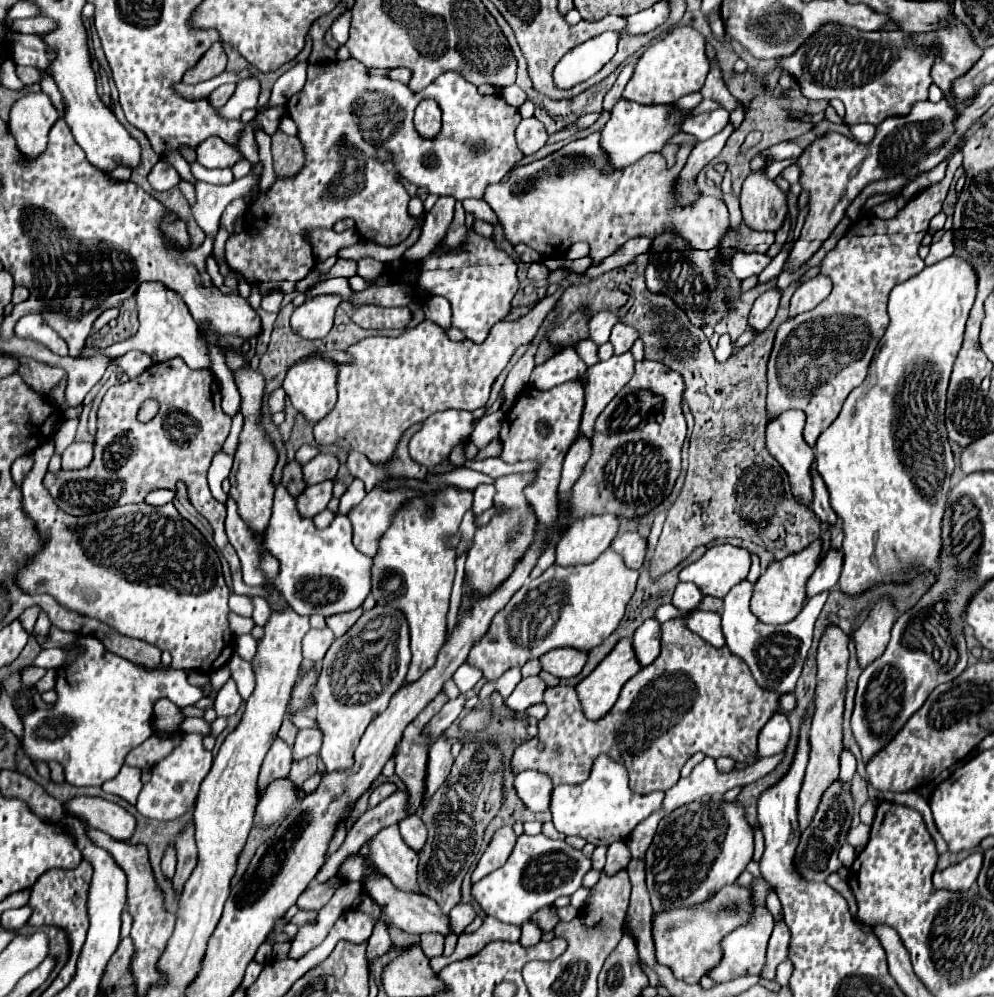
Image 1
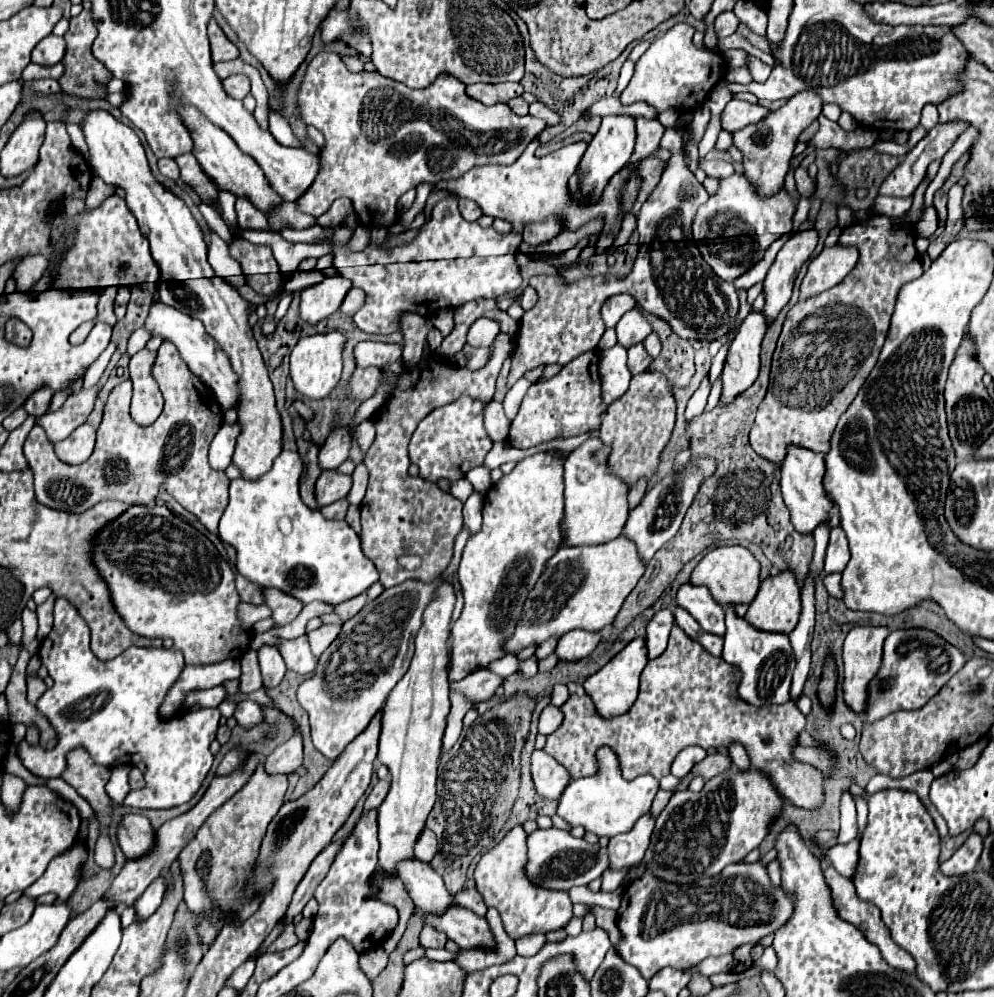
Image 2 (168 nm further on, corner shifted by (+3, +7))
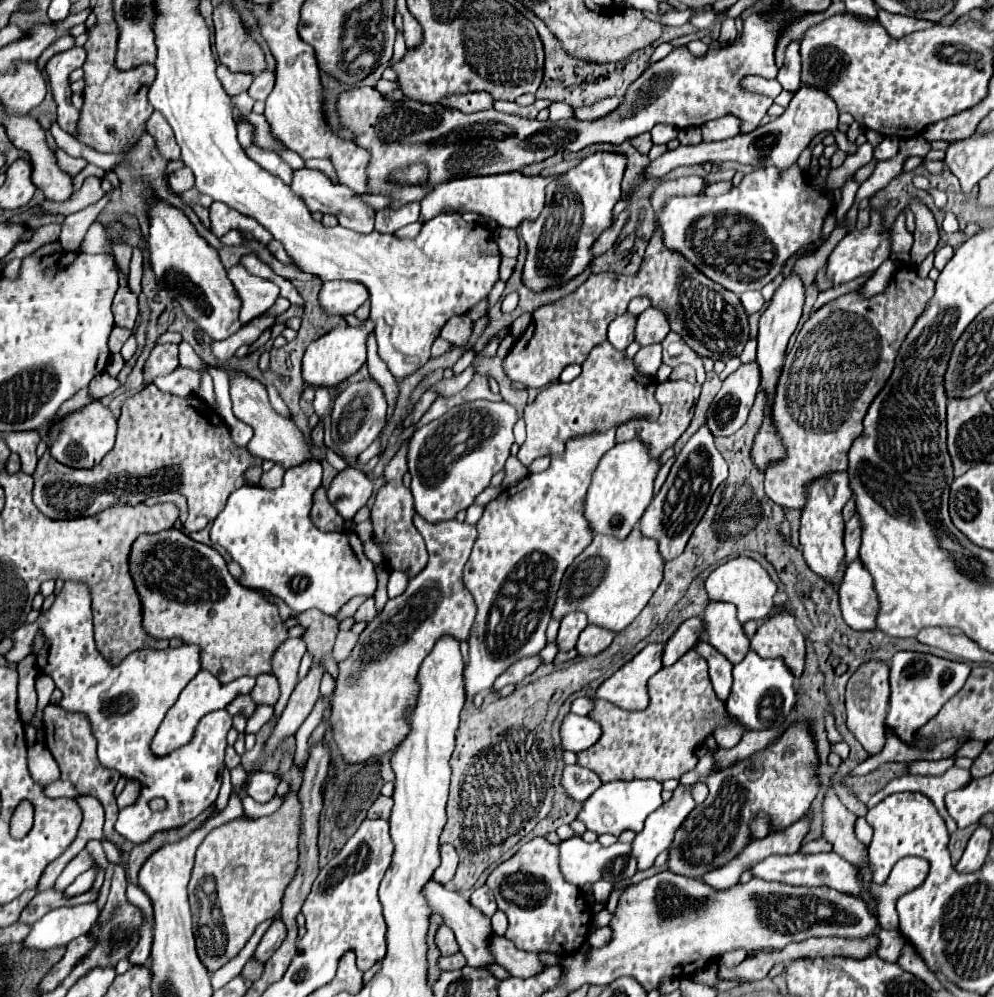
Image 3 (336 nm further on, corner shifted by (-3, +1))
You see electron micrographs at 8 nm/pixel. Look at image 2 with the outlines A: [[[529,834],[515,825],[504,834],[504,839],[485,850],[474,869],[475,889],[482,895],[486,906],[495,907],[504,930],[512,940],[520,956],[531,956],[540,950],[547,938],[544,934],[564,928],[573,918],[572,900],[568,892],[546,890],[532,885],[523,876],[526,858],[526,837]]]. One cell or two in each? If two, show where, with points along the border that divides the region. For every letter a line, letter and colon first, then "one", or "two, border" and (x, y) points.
A: two, border (543, 935), (541, 933), (529, 932), (514, 939)

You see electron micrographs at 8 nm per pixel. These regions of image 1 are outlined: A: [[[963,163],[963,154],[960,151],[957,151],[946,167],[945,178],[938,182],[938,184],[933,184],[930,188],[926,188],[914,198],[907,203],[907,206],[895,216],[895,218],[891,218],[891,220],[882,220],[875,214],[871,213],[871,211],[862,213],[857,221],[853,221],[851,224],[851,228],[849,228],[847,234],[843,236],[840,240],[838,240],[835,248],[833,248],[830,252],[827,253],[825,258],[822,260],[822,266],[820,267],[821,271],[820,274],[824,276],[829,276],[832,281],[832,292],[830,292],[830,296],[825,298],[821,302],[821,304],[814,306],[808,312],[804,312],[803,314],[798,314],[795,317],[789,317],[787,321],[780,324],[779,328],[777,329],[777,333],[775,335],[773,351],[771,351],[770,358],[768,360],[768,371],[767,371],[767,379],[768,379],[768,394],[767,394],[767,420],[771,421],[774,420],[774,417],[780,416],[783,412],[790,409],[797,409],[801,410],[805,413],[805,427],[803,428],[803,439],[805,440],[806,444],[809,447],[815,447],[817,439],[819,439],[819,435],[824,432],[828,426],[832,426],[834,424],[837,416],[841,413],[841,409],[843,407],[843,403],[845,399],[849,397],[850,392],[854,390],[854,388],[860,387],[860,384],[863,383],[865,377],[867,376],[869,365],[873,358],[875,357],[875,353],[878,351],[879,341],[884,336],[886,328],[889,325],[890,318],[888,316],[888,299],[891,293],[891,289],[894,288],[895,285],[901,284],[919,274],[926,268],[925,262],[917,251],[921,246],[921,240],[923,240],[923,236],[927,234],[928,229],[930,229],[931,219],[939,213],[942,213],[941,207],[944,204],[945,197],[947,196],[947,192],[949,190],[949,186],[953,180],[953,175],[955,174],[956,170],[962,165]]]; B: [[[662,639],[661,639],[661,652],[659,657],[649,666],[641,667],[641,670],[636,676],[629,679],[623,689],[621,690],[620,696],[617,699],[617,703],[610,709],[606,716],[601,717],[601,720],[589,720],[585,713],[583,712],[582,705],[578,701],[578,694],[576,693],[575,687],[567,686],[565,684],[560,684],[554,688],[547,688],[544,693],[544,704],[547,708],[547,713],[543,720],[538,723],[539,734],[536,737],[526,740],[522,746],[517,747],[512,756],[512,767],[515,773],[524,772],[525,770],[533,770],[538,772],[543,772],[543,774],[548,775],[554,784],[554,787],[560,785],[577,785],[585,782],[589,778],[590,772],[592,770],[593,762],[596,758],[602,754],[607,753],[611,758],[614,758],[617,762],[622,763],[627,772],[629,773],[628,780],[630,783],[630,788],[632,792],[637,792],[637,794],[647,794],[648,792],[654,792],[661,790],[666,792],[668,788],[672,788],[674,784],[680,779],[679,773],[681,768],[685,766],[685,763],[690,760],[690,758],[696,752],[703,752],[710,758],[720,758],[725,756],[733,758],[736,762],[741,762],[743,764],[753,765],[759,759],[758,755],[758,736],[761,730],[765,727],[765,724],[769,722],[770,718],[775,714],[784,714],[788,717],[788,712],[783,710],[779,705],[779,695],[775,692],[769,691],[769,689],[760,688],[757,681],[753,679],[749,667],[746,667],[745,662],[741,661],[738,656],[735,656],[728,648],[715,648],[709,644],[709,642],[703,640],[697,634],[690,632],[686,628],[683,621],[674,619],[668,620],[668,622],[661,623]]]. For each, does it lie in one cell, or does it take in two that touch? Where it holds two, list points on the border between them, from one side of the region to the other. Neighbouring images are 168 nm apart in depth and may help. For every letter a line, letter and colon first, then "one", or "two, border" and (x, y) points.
A: one
B: one

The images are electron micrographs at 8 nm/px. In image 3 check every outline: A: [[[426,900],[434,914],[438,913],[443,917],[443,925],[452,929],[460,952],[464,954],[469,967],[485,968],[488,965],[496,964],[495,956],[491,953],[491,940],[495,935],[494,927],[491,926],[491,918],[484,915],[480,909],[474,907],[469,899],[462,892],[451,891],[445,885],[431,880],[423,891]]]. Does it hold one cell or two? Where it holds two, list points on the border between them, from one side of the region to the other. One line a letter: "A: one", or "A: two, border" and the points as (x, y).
A: one

